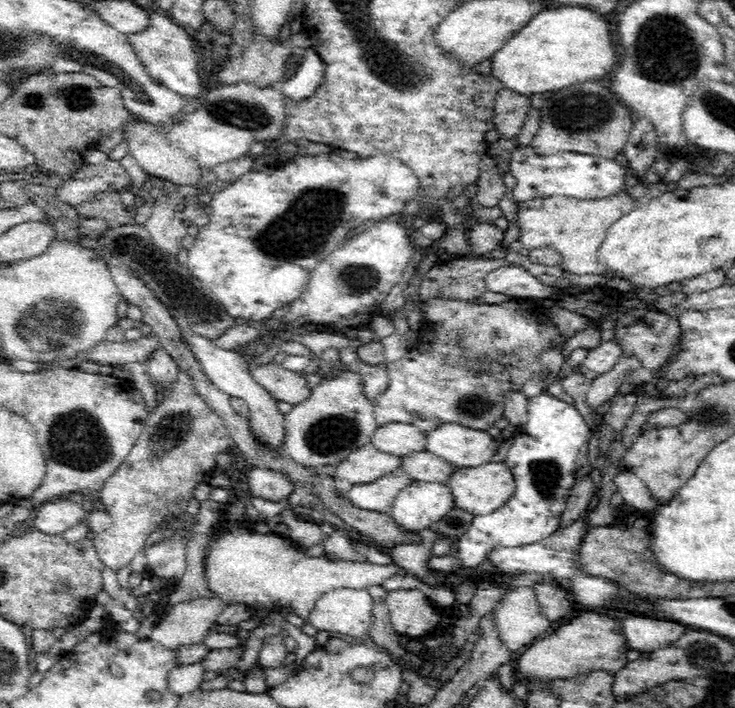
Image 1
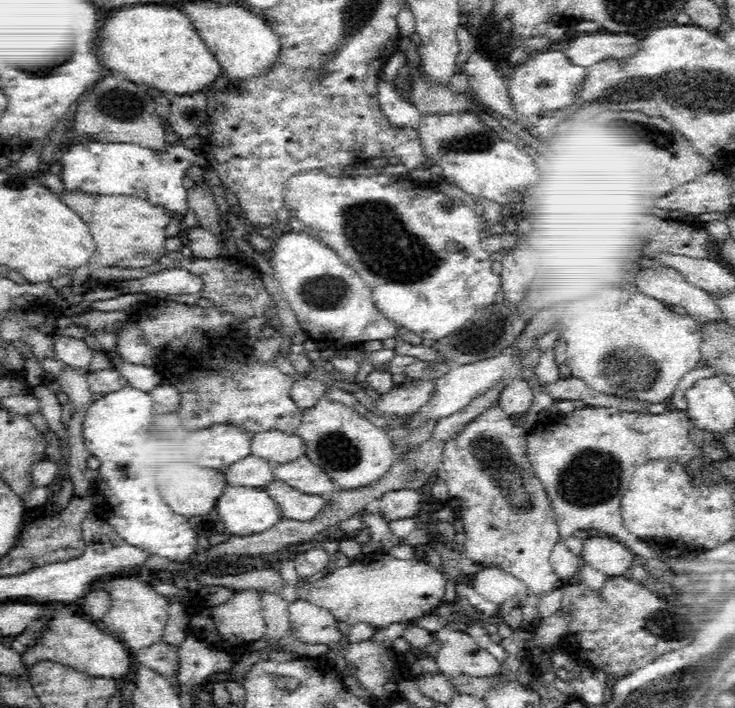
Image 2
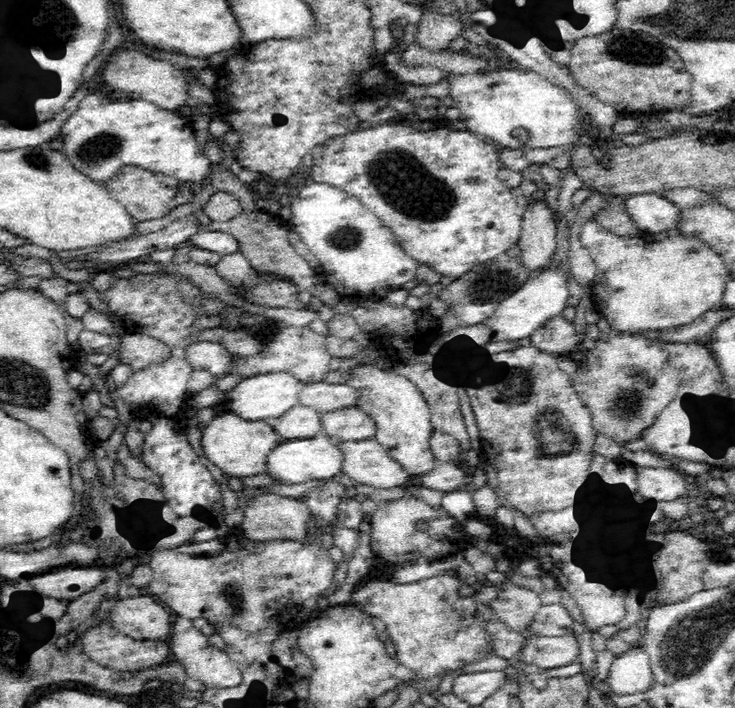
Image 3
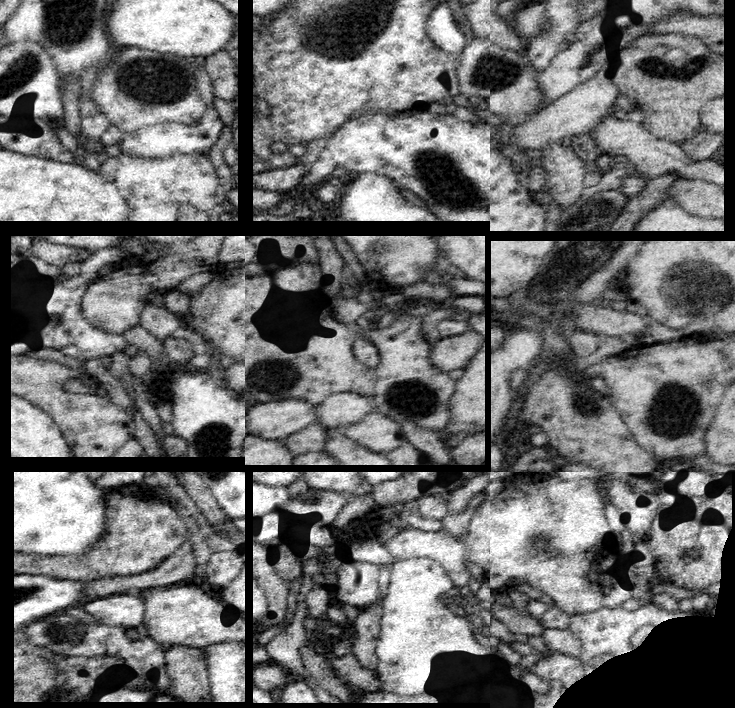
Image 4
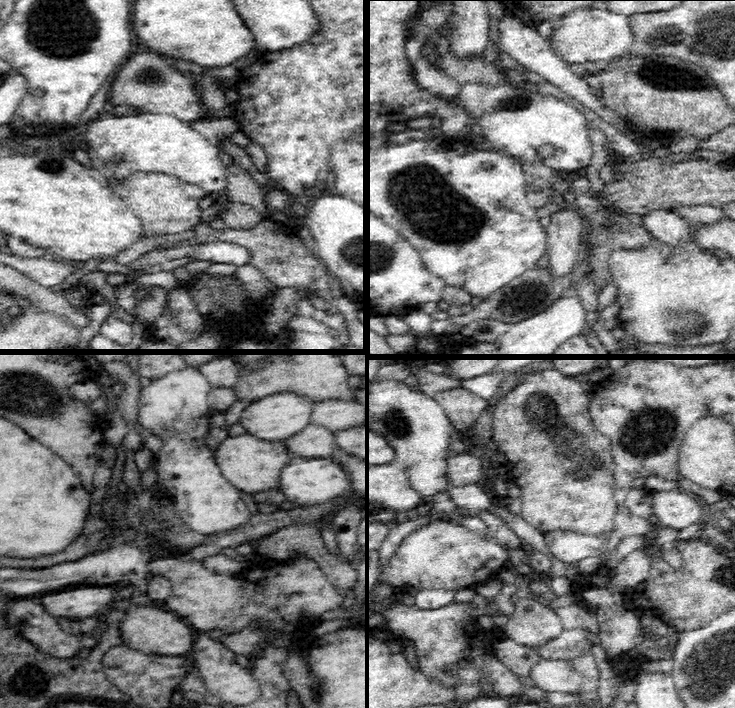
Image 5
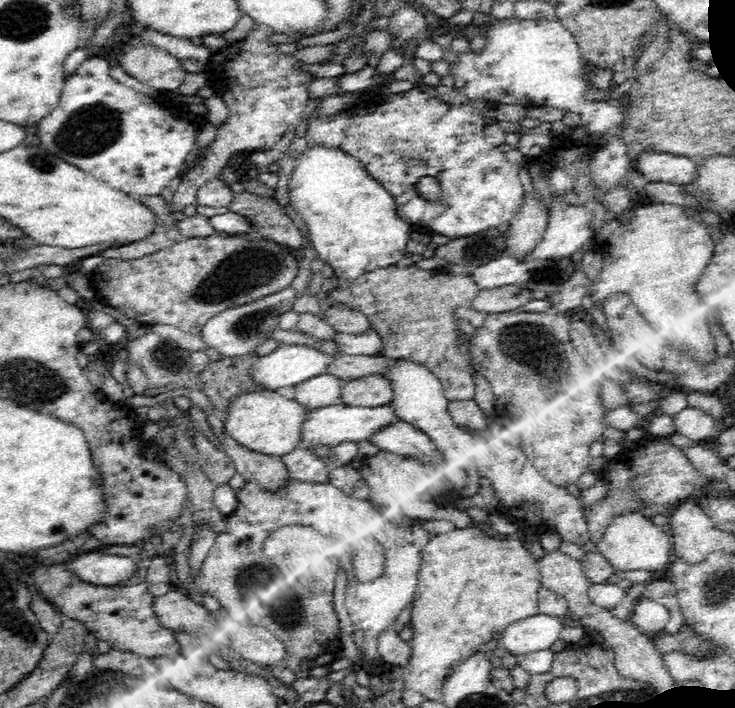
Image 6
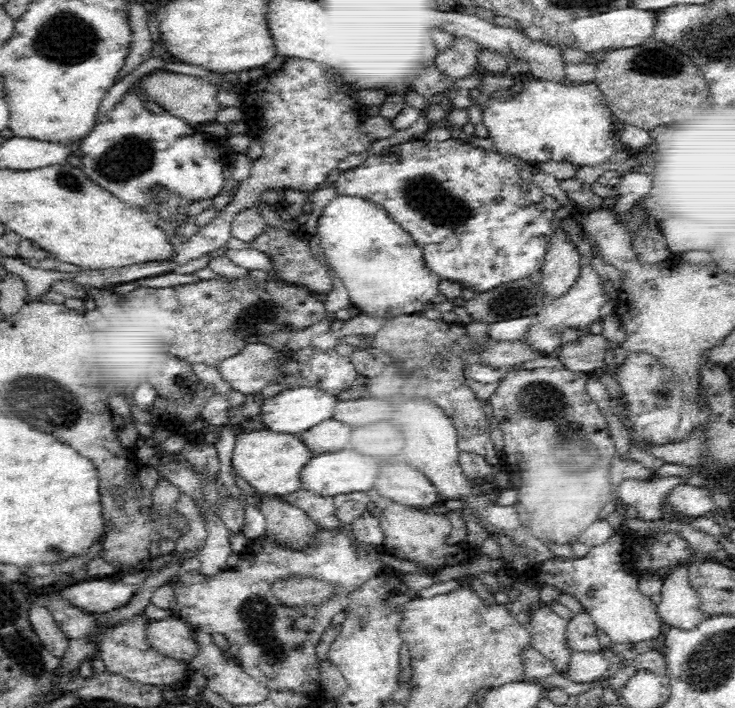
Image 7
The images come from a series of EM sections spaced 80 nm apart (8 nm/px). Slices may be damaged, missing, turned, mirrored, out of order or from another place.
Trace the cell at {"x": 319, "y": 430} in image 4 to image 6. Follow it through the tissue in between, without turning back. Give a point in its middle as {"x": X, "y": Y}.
{"x": 322, "y": 392}

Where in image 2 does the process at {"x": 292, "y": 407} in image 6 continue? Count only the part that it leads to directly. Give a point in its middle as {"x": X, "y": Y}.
{"x": 189, "y": 491}

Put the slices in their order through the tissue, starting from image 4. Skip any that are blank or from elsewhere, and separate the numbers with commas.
4, 1, 2, 5, 3, 7, 6

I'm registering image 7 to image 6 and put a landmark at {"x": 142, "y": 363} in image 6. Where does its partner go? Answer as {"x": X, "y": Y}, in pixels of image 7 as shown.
{"x": 161, "y": 393}

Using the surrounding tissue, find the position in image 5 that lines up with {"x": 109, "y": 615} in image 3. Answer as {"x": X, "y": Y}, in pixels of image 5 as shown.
{"x": 128, "y": 631}

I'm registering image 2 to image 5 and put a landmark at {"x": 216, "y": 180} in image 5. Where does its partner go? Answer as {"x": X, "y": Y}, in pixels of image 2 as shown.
{"x": 180, "y": 209}

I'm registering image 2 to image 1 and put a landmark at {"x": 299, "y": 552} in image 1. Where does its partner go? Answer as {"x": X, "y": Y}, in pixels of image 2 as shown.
{"x": 358, "y": 570}

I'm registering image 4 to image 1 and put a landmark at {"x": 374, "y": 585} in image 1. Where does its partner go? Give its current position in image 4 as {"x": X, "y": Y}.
{"x": 391, "y": 554}

